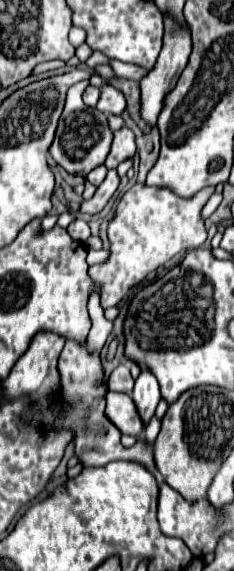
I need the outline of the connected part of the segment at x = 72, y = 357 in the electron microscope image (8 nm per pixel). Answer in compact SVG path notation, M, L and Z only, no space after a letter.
M65 342L65 348L59 358L59 392L55 404L49 408L53 412L53 430L71 430L75 456L87 466L105 466L113 460L135 460L149 470L155 470L153 444L135 442L131 448L123 448L119 428L105 416L105 394L109 392L105 382L105 370L99 352L89 352L87 342Z

